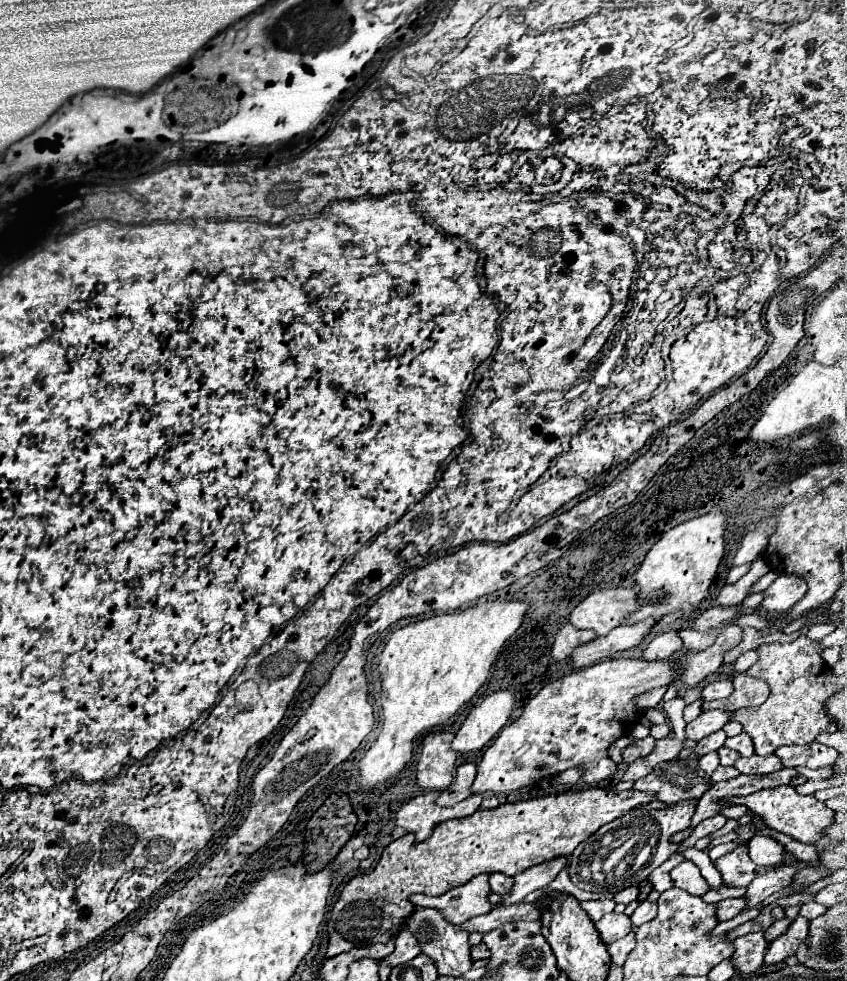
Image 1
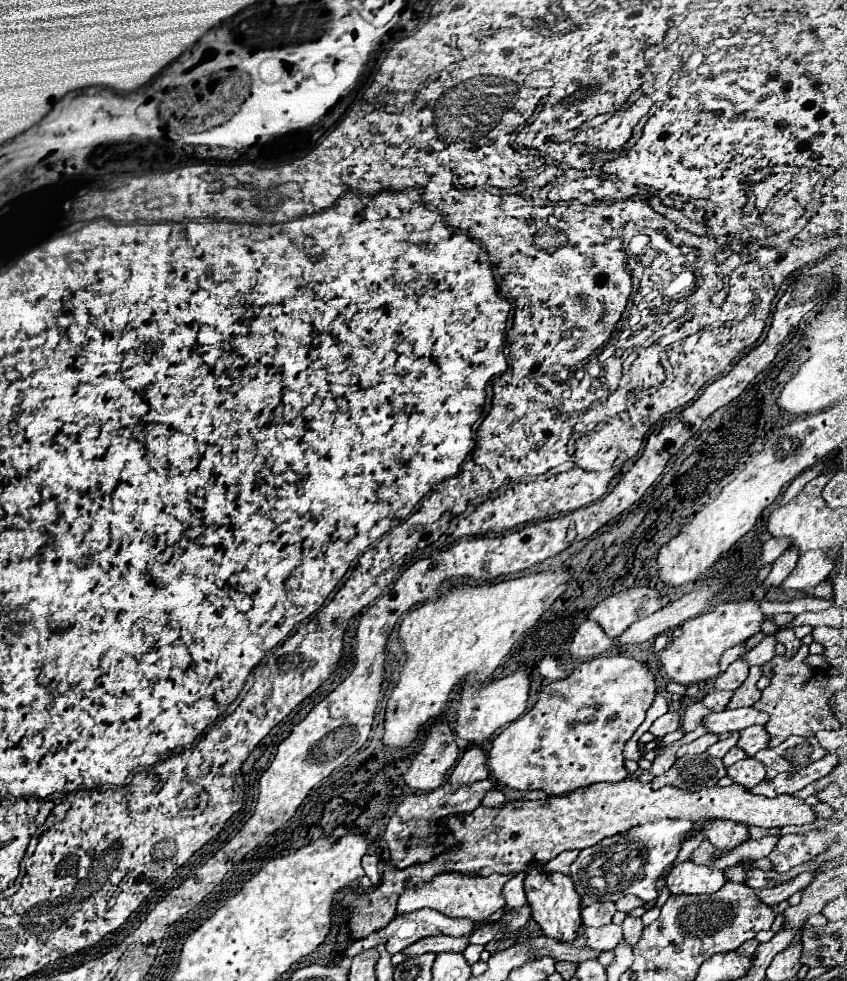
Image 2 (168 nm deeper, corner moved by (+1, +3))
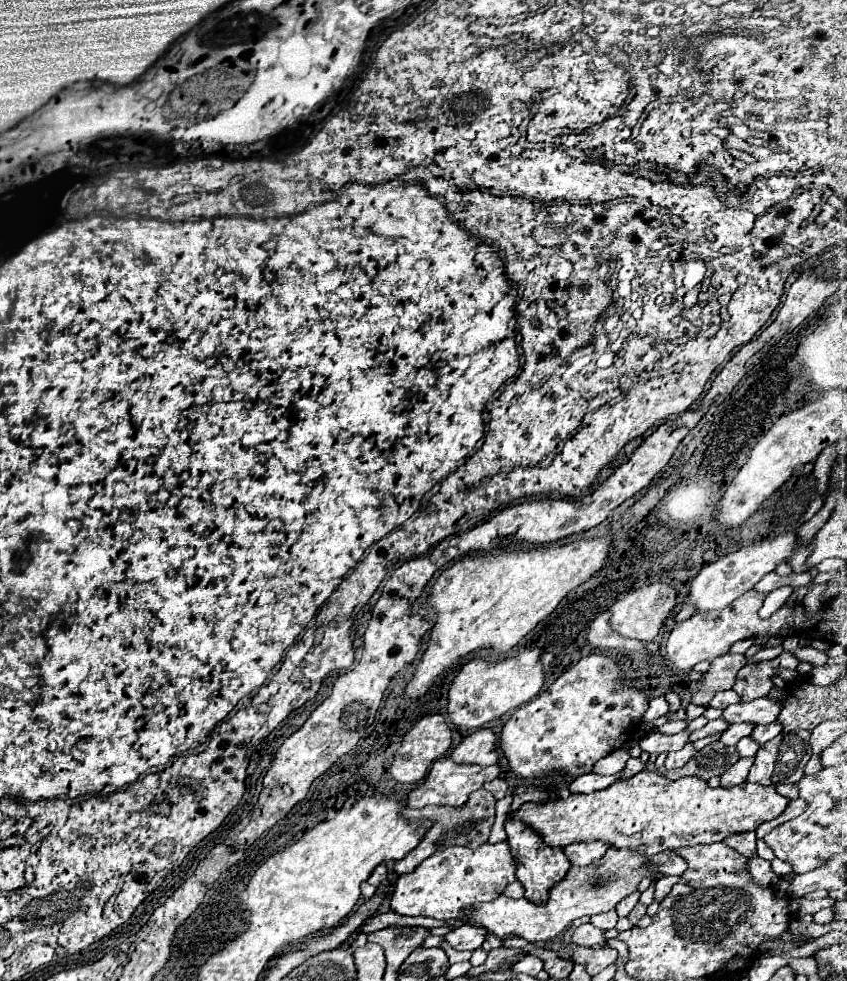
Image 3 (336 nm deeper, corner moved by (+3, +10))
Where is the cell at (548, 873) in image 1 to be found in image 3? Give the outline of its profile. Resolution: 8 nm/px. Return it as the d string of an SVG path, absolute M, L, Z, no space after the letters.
M593 841L593 843L571 843L569 847L565 847L565 855L569 857L569 861L573 865L589 865L593 863L595 859L601 859L607 849L611 849L609 843L605 841Z

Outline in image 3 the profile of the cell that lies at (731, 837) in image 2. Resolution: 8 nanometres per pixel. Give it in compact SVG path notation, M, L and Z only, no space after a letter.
M747 831L747 833L741 833L741 835L733 835L733 837L725 839L725 845L729 845L731 849L739 851L745 857L757 855L755 853L755 833L753 831Z

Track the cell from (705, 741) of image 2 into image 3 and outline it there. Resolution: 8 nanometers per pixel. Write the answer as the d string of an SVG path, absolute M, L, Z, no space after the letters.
M687 743L681 751L673 751L667 755L667 761L665 761L665 769L675 769L675 767L683 767L691 757L695 755L693 751L693 745Z

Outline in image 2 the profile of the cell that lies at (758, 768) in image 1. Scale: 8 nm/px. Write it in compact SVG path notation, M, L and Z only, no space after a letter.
M745 758L745 760L739 760L733 766L729 766L727 774L737 784L741 784L745 788L751 788L765 778L765 766L763 766L763 762L759 762L755 758Z

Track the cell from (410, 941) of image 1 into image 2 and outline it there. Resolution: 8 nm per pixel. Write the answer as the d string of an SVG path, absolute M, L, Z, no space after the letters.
M427 936L421 938L417 942L413 942L411 946L407 946L403 950L403 954L407 958L415 958L421 956L425 952L463 952L465 946L469 944L469 938L451 938L451 936Z

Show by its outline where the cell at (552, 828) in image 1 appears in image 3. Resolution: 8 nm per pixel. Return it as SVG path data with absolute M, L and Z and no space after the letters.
M641 771L635 777L621 781L621 783L613 783L611 787L603 789L603 791L595 791L589 795L569 795L567 799L555 799L543 805L535 805L535 803L525 803L519 811L515 811L511 817L513 819L521 819L525 823L529 823L547 845L551 847L565 847L571 843L579 843L579 841L607 841L617 849L639 849L641 845L645 847L645 855L657 855L661 851L667 849L679 849L685 845L697 845L697 843L717 843L723 841L729 835L735 833L743 833L743 831L755 831L761 823L779 817L785 807L787 807L789 799L781 797L775 787L757 787L753 783L741 783L733 789L711 789L707 785L707 781L699 779L699 777L681 777L679 781L671 781L665 779L663 775L657 775L655 771Z

